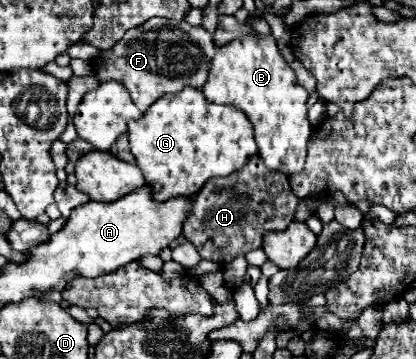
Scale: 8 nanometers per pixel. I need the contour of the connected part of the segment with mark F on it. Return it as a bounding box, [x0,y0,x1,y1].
[92,17,214,111]

